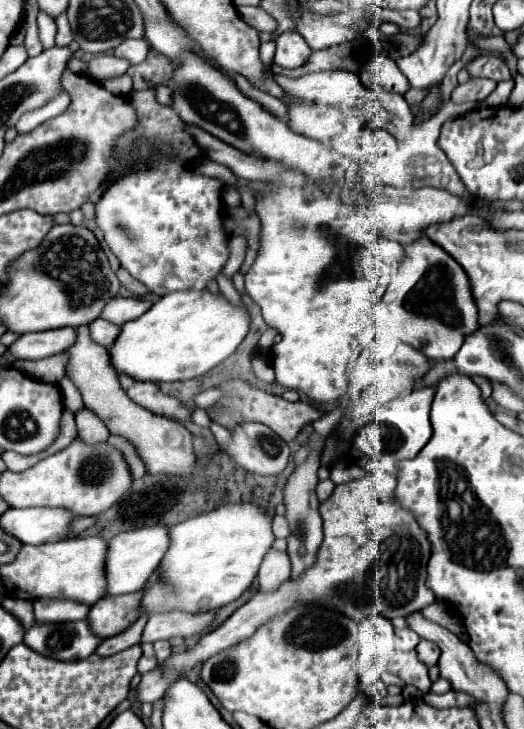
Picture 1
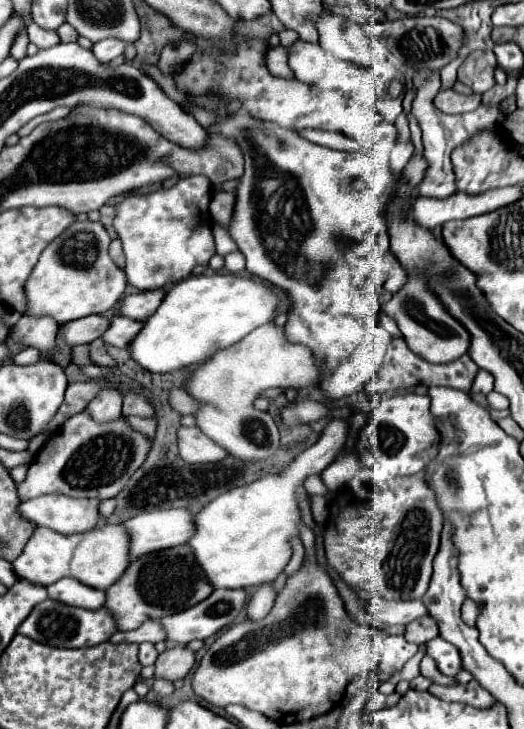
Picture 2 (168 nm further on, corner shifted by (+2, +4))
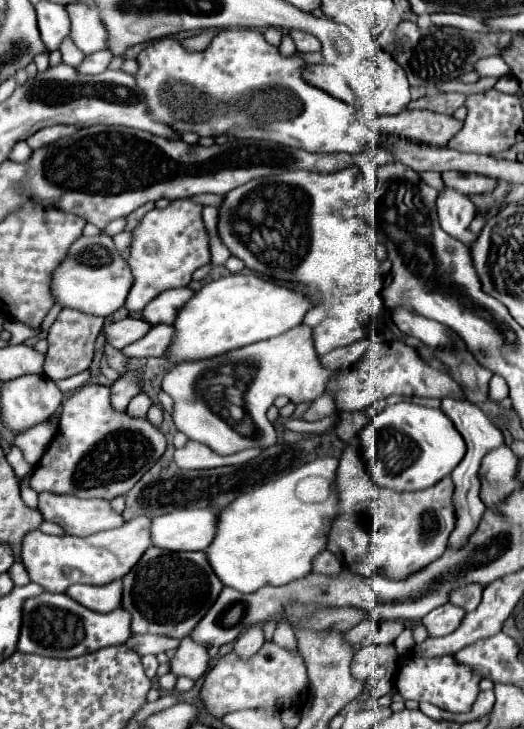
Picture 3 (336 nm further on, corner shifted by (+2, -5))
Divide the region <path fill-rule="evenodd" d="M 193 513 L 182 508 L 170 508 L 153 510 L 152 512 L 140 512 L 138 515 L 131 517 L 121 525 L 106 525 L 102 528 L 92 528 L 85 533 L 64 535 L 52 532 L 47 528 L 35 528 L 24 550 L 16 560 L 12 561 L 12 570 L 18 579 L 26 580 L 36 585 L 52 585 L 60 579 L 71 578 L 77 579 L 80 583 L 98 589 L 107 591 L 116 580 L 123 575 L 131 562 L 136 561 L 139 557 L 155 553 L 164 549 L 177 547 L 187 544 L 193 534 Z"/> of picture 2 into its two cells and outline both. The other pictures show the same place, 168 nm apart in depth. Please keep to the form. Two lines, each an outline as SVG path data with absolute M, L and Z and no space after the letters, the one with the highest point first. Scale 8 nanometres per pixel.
M170 508L140 512L125 521L130 563L149 553L187 544L193 534L193 517L186 509Z
M123 524L106 525L71 535L35 528L24 550L11 564L18 579L36 585L48 587L60 579L71 578L99 591L107 591L129 567L129 538Z

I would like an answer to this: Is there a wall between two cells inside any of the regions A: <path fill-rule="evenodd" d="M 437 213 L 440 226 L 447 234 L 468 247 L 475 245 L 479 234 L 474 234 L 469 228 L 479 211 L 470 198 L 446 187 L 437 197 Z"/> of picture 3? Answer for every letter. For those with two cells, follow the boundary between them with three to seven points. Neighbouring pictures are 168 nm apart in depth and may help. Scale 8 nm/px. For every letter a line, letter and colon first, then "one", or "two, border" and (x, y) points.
A: one

